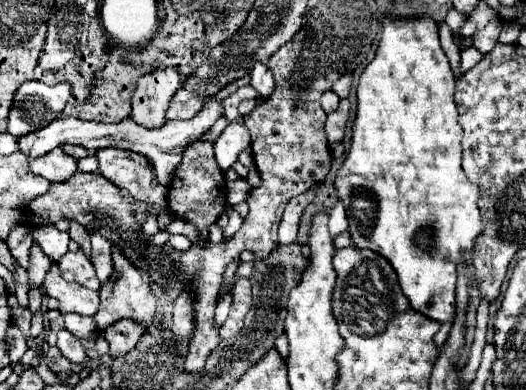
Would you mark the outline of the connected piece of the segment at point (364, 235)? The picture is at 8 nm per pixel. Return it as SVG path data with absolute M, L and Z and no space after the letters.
M386 18L376 58L362 72L358 82L358 114L352 126L352 146L334 180L338 198L342 200L350 222L348 232L352 246L382 254L394 266L398 284L410 300L412 310L442 324L434 334L434 344L438 348L446 342L454 324L456 266L462 252L466 252L463 261L472 266L474 244L484 230L476 206L480 194L478 186L466 178L460 166L462 128L454 104L454 86L456 78L440 48L436 22L430 18Z

